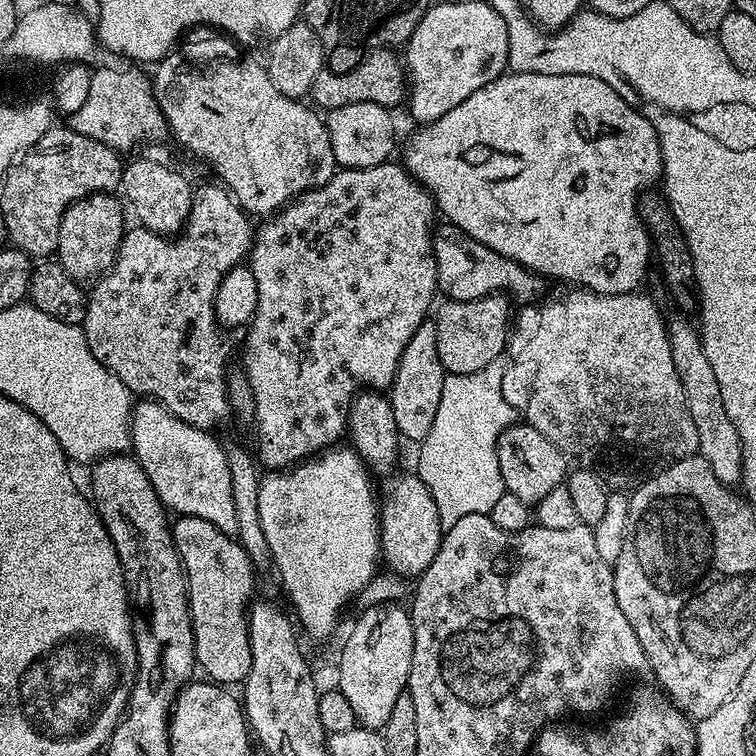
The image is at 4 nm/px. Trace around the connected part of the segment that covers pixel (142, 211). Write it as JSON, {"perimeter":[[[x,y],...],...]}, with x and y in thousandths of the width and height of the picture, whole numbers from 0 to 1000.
{"perimeter":[[[185,206],[163,218],[161,255],[168,274],[181,286],[184,300],[208,307],[224,315],[242,308],[243,296],[254,276],[257,243],[253,243],[233,222],[226,222],[217,212],[201,206]]]}

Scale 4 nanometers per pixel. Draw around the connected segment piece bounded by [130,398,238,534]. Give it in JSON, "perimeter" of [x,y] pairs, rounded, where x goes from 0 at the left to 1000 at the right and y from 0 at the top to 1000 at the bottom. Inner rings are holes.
{"perimeter":[[[185,526],[179,530],[172,570],[175,574],[172,593],[177,599],[177,606],[188,616],[193,632],[198,632],[218,673],[241,683],[272,685],[272,690],[283,690],[283,696],[288,696],[295,704],[303,706],[312,704],[315,685],[310,677],[310,664],[304,648],[302,599],[298,589],[291,589],[280,578],[279,570],[258,566],[255,561],[241,558],[241,553],[235,553],[229,545],[220,542],[209,530],[200,526]]]}

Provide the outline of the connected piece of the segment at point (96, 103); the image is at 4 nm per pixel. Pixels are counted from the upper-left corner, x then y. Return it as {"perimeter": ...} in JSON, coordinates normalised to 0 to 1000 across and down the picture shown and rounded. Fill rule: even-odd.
{"perimeter":[[[148,90],[126,91],[126,103],[118,108],[118,123],[108,143],[99,148],[93,168],[110,180],[122,180],[155,204],[165,204],[173,196],[190,190],[194,185],[212,185],[224,179],[225,171],[212,142],[212,134],[201,122],[201,108],[194,99],[169,90],[165,95],[152,95]]]}

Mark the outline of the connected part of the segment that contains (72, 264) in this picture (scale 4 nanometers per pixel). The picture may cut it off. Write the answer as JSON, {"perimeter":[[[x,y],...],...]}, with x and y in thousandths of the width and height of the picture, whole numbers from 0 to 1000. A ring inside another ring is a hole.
{"perimeter":[[[123,254],[97,267],[85,280],[74,327],[77,348],[85,353],[87,362],[93,362],[93,368],[104,370],[107,377],[116,378],[131,370],[153,345],[153,332],[167,306],[167,275],[153,262],[142,254]]]}

